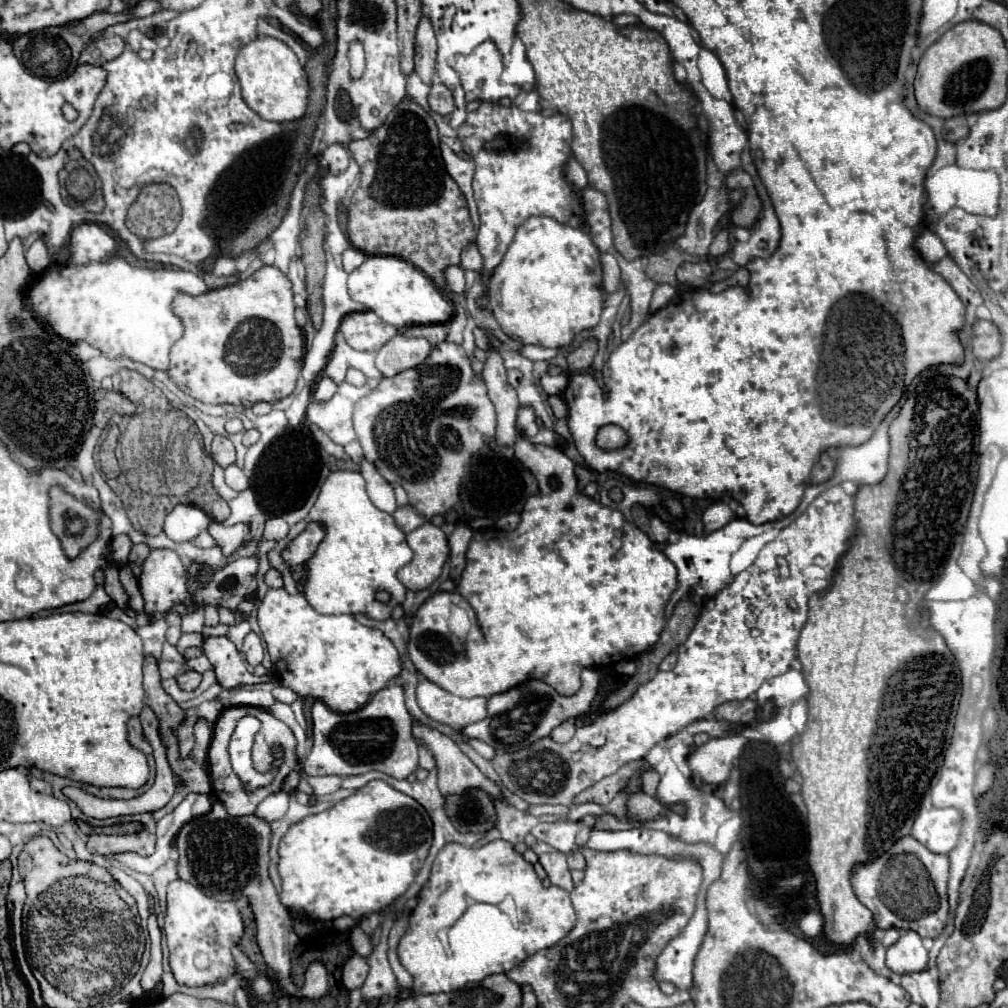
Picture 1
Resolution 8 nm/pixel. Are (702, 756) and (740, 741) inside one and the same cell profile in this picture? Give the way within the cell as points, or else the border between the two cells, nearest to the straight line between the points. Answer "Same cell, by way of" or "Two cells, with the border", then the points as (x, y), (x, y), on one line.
Same cell, by way of (720, 746)

